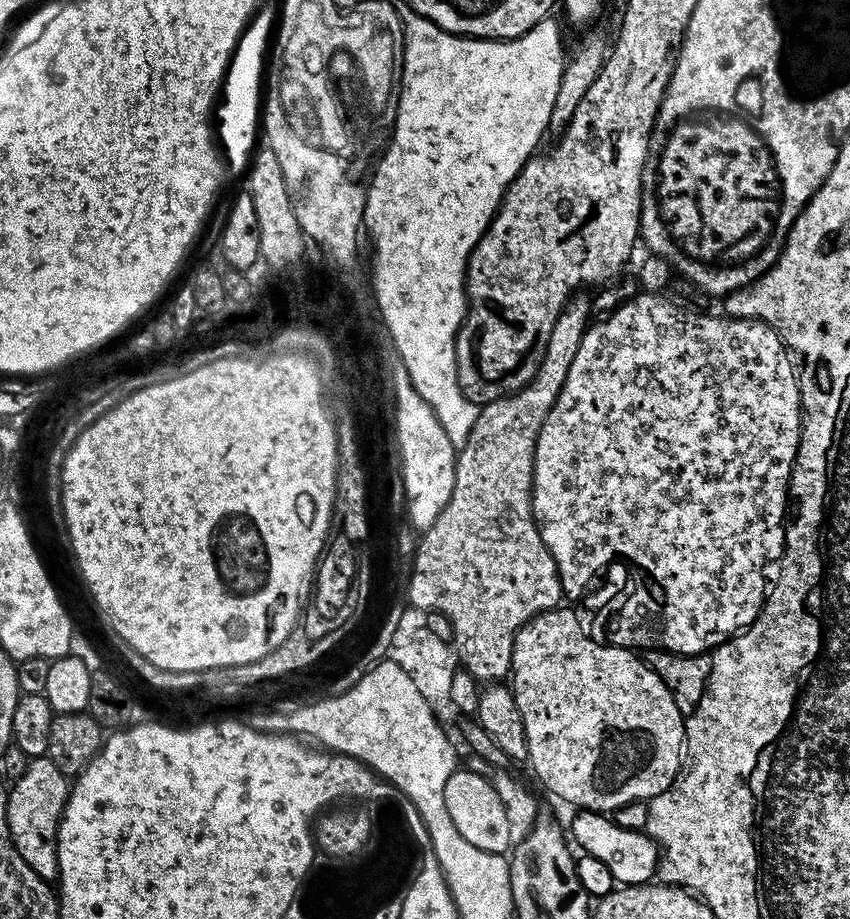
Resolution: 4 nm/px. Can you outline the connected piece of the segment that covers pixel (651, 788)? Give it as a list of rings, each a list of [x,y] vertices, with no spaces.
[[[565,606],[551,608],[549,612],[540,612],[533,620],[528,621],[520,629],[512,647],[512,666],[510,669],[510,687],[516,693],[516,700],[522,710],[522,722],[526,726],[526,742],[528,743],[527,763],[532,764],[532,772],[544,783],[545,793],[554,794],[572,802],[576,809],[611,814],[618,806],[626,806],[626,802],[635,800],[650,801],[662,794],[671,784],[676,783],[682,768],[682,753],[686,748],[684,734],[685,716],[674,706],[674,698],[658,678],[645,665],[643,659],[631,648],[619,648],[613,644],[602,644],[599,640],[584,633],[580,620]]]

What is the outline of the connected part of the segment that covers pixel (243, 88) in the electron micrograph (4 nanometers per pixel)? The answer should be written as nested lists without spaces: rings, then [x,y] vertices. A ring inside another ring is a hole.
[[[263,10],[257,11],[248,21],[244,35],[228,65],[227,73],[222,81],[222,99],[214,112],[214,132],[222,149],[223,159],[229,173],[243,173],[249,167],[258,136],[258,117],[262,112],[262,88],[260,92],[260,71],[264,68],[264,47],[268,44],[268,35],[274,32],[274,20]]]

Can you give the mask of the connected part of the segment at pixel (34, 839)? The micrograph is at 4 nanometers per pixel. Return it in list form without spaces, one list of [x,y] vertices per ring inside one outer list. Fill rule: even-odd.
[[[48,756],[33,757],[27,766],[26,774],[13,779],[8,789],[6,818],[10,826],[10,838],[22,854],[26,866],[38,874],[38,878],[52,882],[59,877],[56,839],[58,826],[68,801],[69,777],[56,768]]]

